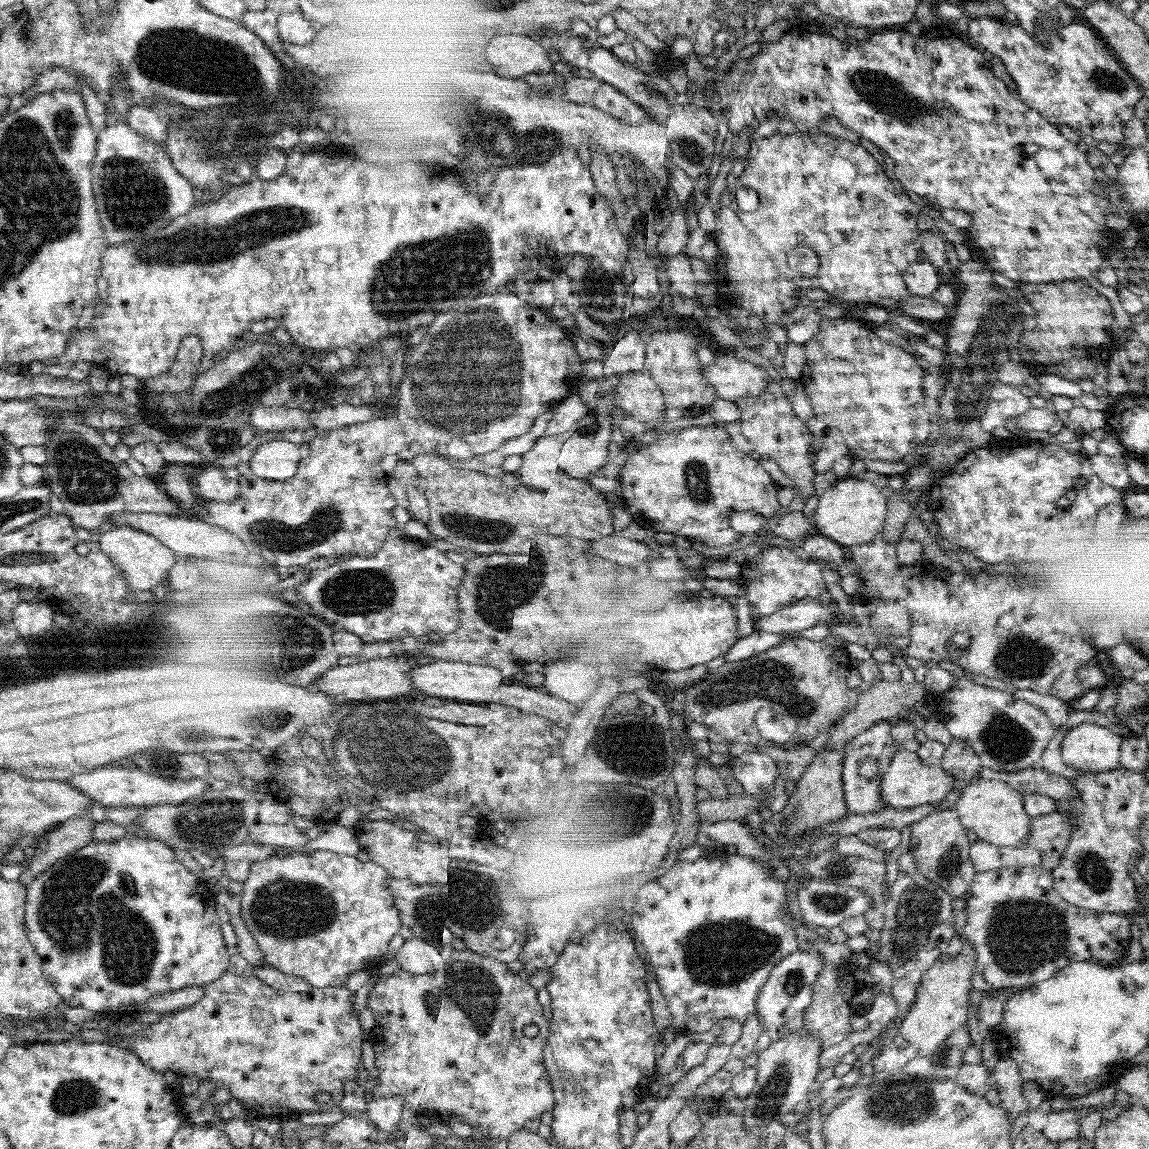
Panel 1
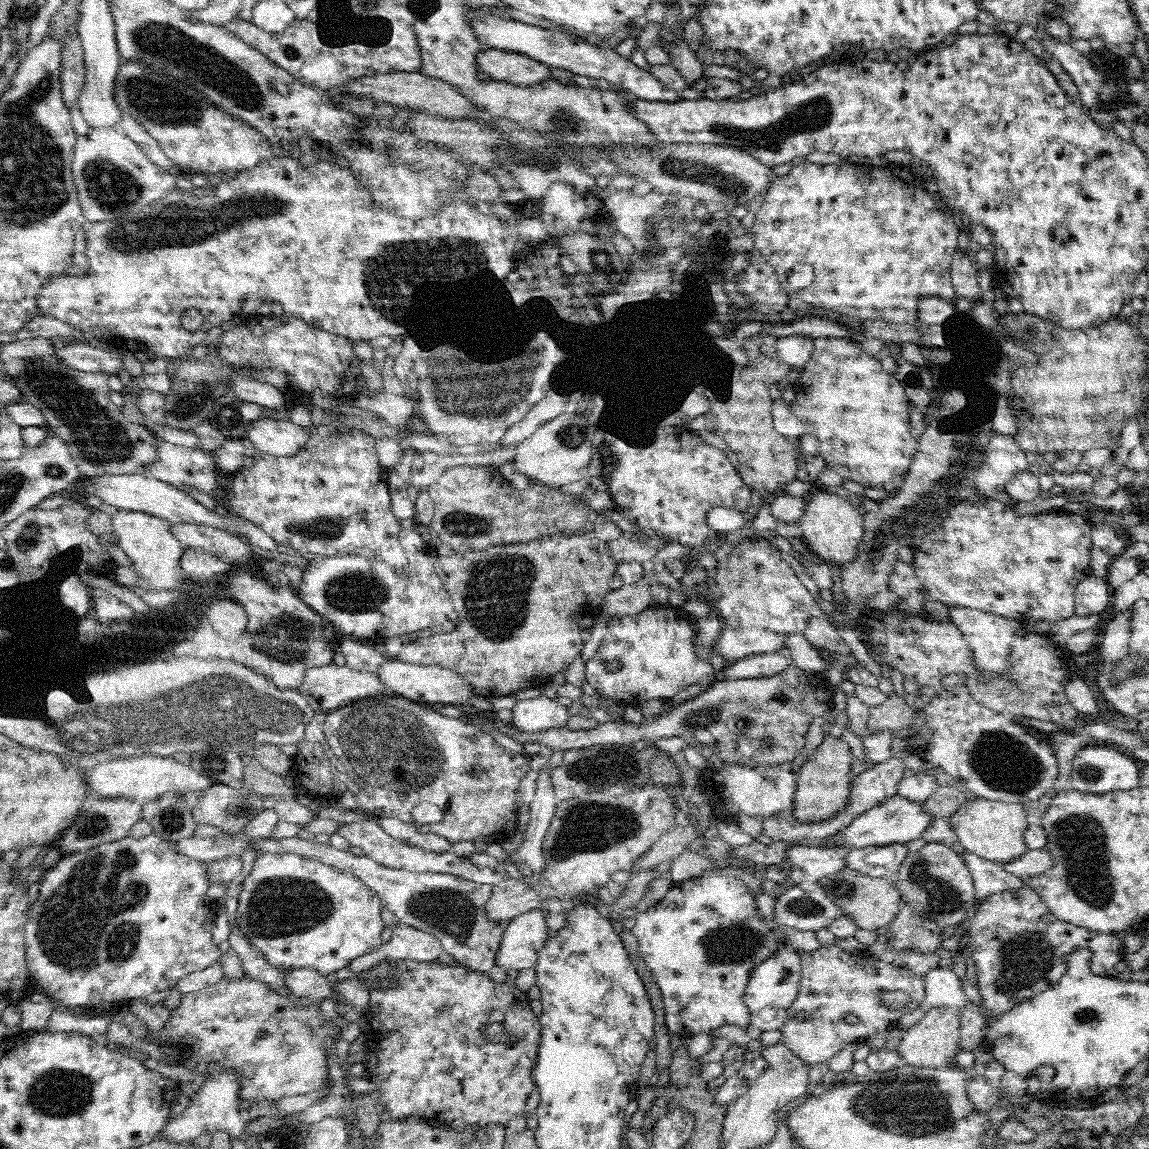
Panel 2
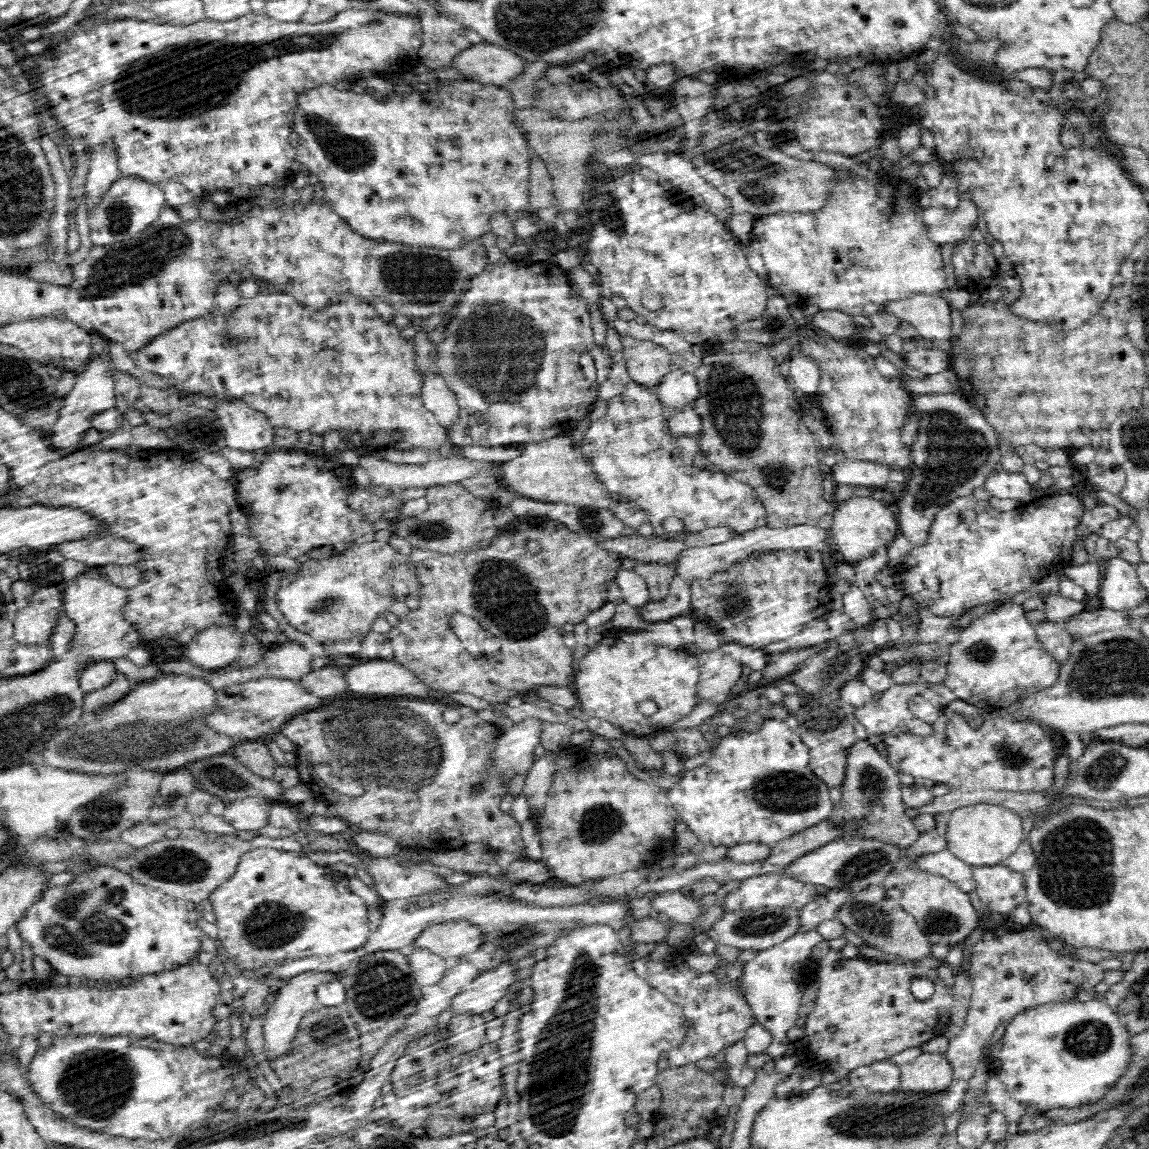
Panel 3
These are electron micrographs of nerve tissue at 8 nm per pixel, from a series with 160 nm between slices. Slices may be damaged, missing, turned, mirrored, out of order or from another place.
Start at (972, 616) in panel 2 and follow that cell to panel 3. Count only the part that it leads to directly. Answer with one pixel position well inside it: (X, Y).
(998, 660)

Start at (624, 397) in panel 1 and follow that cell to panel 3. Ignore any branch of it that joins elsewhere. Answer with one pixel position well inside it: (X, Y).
(648, 363)

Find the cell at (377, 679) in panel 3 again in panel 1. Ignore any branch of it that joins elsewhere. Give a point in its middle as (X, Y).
(447, 680)

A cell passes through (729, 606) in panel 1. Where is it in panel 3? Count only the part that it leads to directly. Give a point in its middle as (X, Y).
(622, 671)

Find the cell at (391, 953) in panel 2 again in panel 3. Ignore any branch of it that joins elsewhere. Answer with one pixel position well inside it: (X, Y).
(429, 969)

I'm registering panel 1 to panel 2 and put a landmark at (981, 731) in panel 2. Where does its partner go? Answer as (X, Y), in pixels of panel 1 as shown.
(980, 703)

